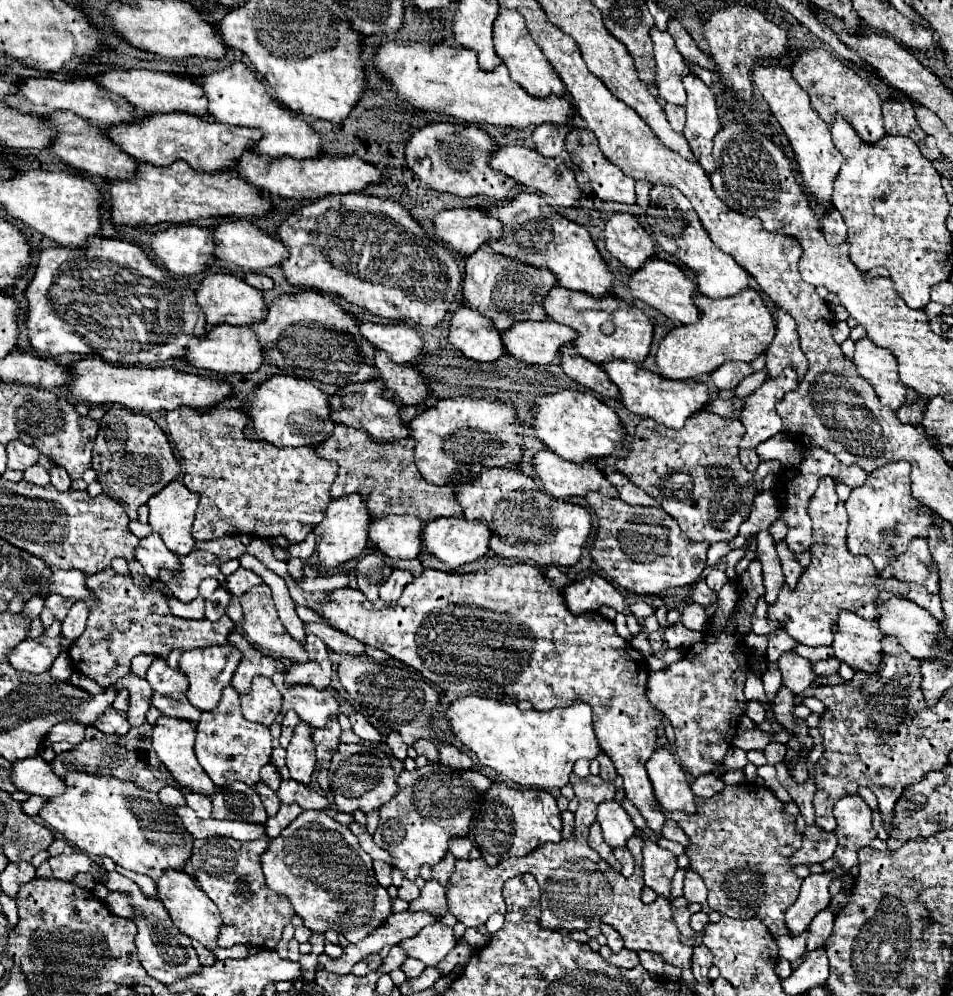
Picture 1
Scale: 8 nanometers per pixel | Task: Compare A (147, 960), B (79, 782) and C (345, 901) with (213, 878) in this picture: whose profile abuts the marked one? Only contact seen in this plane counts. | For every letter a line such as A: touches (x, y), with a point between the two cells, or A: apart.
A: apart
B: touches (191, 849)
C: touches (270, 887)

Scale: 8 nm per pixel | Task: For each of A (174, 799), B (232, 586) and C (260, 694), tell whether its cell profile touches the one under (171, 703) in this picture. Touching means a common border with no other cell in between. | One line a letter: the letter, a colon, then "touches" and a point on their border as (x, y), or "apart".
A: apart
B: apart
C: apart

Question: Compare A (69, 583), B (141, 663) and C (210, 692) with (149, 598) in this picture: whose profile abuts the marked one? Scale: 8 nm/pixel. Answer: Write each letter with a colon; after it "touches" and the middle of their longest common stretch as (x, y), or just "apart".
A: touches (89, 592)
B: touches (141, 654)
C: touches (205, 647)

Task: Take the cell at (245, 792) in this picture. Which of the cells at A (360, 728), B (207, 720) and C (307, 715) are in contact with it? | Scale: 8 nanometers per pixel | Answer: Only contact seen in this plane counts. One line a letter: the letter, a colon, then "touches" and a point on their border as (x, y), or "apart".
A: apart
B: touches (236, 781)
C: apart

